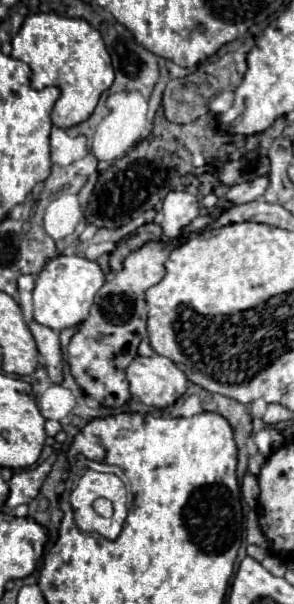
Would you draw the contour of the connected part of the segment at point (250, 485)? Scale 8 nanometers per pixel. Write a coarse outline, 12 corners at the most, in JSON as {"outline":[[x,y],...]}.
{"outline":[[246,472],[242,494],[254,508],[258,500],[258,478]]}

